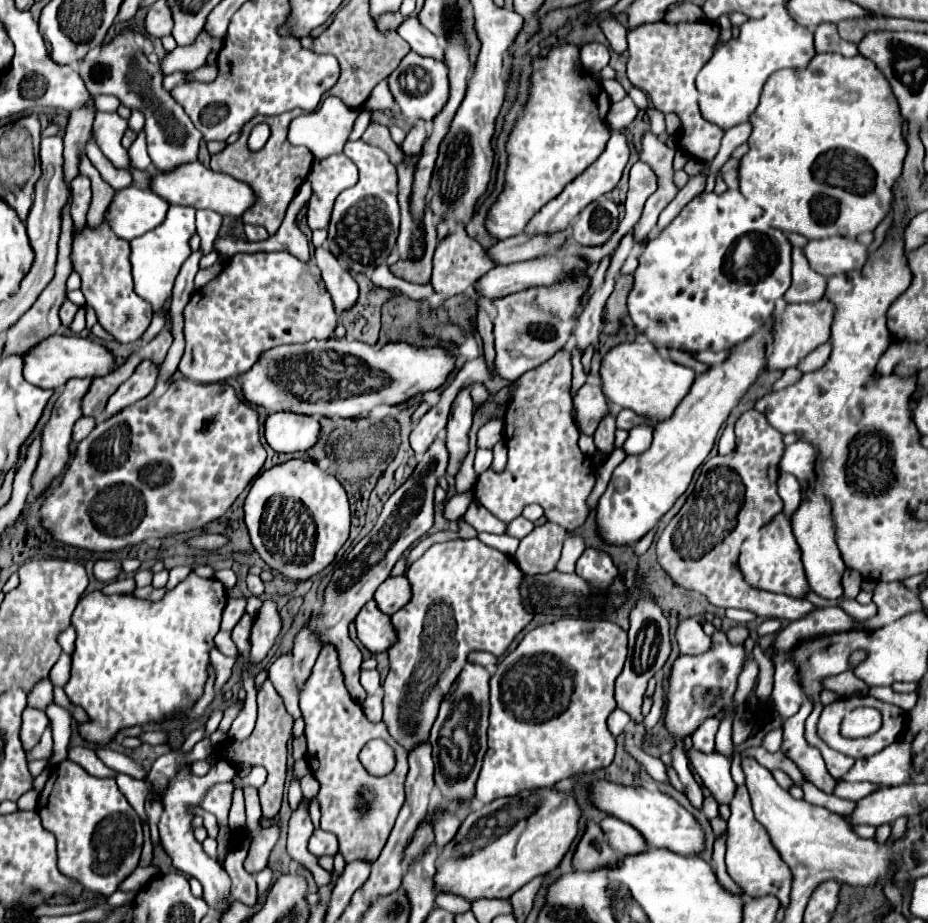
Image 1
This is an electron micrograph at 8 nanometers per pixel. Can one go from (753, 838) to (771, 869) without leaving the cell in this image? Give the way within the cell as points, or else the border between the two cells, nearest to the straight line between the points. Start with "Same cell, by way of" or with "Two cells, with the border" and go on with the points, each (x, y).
Same cell, by way of (762, 852)

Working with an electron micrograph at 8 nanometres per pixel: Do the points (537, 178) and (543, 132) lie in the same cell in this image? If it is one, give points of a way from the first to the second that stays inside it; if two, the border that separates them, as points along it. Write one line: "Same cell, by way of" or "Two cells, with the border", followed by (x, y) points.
Same cell, by way of (537, 155)

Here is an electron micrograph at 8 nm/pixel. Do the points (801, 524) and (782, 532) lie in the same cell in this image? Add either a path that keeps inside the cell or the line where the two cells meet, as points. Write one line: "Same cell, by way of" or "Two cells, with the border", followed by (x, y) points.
Two cells, with the border (791, 519), (792, 530), (796, 537), (796, 542), (800, 546), (801, 561), (803, 562), (809, 589)

